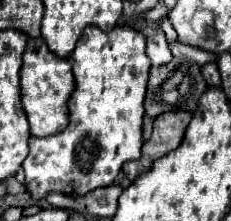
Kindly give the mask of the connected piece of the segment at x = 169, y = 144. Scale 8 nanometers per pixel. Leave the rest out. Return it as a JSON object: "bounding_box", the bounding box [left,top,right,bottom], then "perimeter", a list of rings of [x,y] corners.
{"bounding_box":[123,110,191,182],"perimeter":[[[187,110],[161,114],[153,124],[151,138],[141,148],[141,158],[125,162],[123,174],[133,182],[141,172],[151,168],[153,160],[175,150],[181,144],[189,122],[191,122],[191,112],[187,112]]]}

